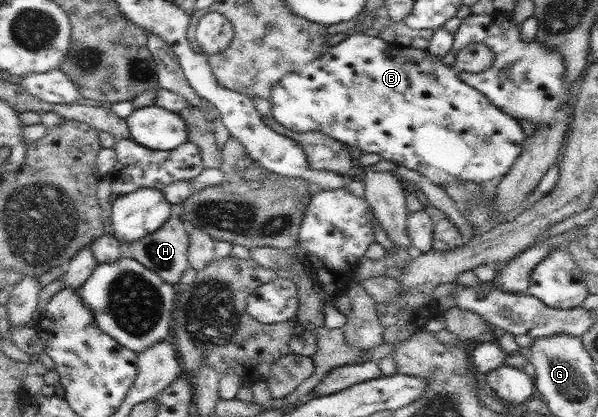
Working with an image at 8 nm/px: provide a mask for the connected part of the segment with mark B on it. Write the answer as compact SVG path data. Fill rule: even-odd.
M359 28L358 34L349 33L342 42L330 46L320 58L312 61L301 73L290 73L280 78L280 81L274 84L270 103L272 105L273 118L292 131L298 133L306 133L308 131L318 131L326 133L328 137L336 139L348 145L349 148L359 148L362 152L378 153L386 161L394 161L398 165L408 167L419 171L420 175L427 177L434 185L445 188L448 183L484 183L484 181L492 181L492 179L501 179L506 173L512 169L512 165L516 163L524 141L527 137L520 126L519 120L508 113L504 113L486 97L480 93L478 89L474 89L471 85L465 84L459 77L459 74L444 64L442 58L432 56L428 49L416 49L412 46L400 46L396 43L387 42L378 37L375 32L364 32Z

